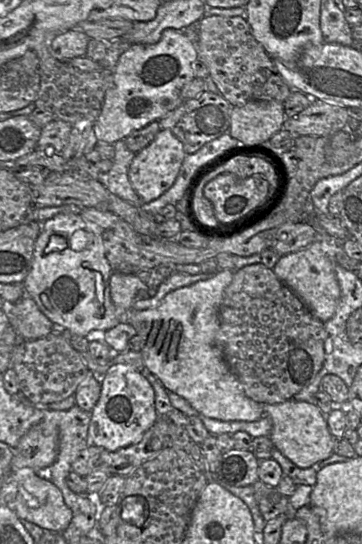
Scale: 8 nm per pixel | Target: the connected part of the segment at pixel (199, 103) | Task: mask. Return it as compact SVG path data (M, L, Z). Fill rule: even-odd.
M205 90L196 98L182 100L175 109L160 120L153 121L145 127L131 132L123 140L129 150L137 153L154 139L160 129L168 129L181 142L184 152L191 154L199 150L204 144L228 132L232 107L219 93Z

